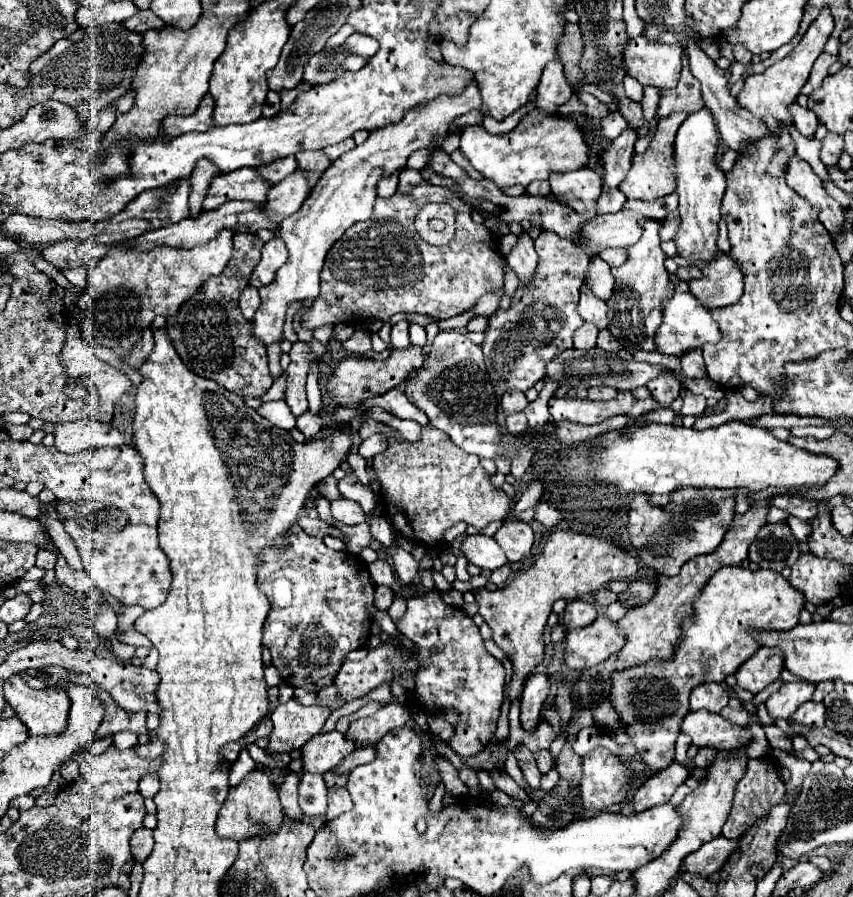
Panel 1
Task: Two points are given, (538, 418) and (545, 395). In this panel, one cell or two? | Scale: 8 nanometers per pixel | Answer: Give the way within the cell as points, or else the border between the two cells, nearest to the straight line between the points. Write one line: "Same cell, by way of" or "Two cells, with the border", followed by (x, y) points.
Same cell, by way of (539, 406)

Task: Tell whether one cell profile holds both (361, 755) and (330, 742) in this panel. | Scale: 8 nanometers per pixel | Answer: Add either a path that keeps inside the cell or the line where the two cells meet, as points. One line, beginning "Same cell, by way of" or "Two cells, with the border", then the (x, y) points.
Two cells, with the border (336, 769), (339, 766), (339, 763), (344, 762), (344, 760), (348, 758), (348, 756), (352, 754), (352, 752), (357, 747)

